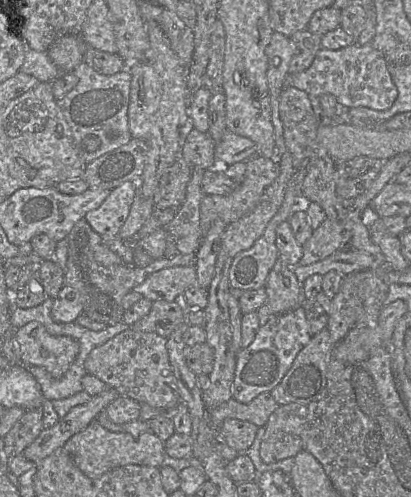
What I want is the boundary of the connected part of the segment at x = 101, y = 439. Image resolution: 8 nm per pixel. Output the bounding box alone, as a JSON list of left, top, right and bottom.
[63,421,165,478]

